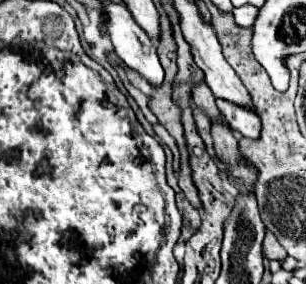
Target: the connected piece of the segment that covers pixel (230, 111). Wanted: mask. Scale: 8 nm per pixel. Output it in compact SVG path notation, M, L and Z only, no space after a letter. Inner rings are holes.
M217 103L217 107L231 129L239 131L247 139L259 139L261 121L257 115L251 115L251 111L239 111L239 107L231 107L231 103Z

